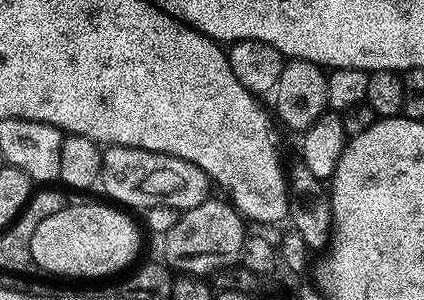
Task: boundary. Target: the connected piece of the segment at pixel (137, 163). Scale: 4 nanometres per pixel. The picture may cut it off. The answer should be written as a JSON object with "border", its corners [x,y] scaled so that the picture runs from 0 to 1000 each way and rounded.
{"border":[[[250,487],[238,517],[236,630],[259,647],[269,677],[288,690],[316,687],[325,707],[340,707],[361,687],[392,687],[434,707],[469,680],[495,670],[498,610],[491,587],[460,543],[443,540],[413,520],[394,520],[375,507],[347,507],[337,493],[300,493],[297,487]]]}

